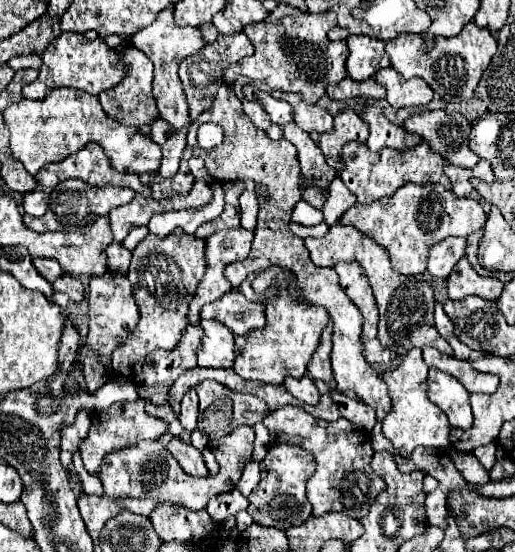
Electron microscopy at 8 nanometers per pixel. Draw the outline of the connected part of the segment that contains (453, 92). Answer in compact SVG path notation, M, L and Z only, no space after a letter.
M474 22L466 24L458 36L438 38L438 44L430 52L422 52L422 36L398 36L386 42L386 52L390 56L392 68L396 68L406 80L410 80L410 72L418 72L416 76L424 78L430 86L434 80L434 92L440 94L446 102L466 102L472 98L474 88L478 86L482 72L488 68L494 52L496 40L486 28L478 28Z

